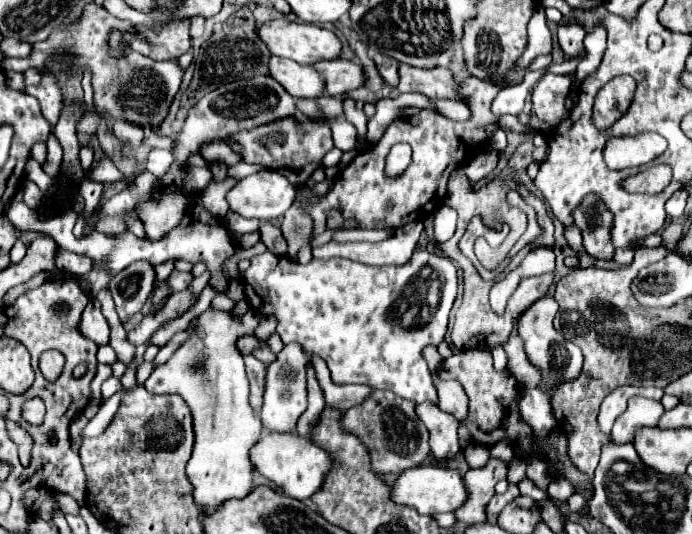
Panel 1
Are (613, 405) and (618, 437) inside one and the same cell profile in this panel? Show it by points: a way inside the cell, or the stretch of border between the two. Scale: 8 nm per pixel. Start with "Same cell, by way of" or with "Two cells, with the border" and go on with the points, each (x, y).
Two cells, with the border (610, 436), (616, 418), (626, 410), (628, 400), (631, 397), (646, 397), (660, 401)

